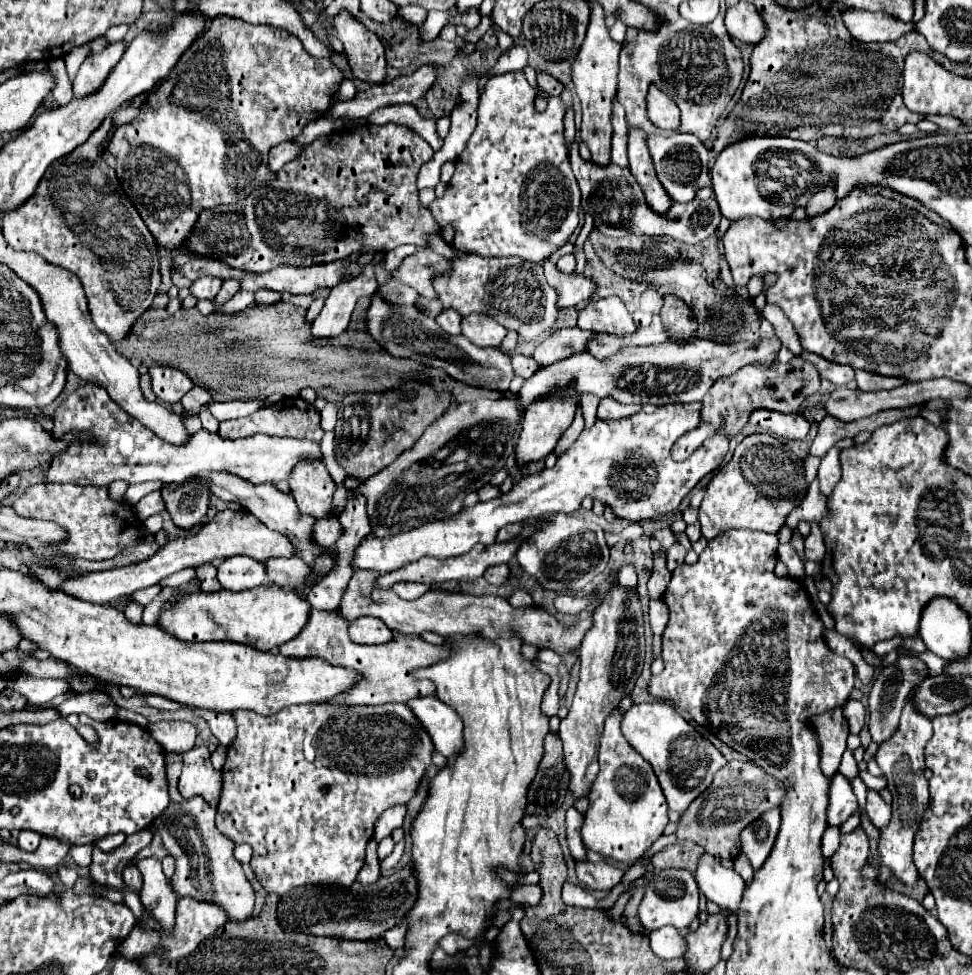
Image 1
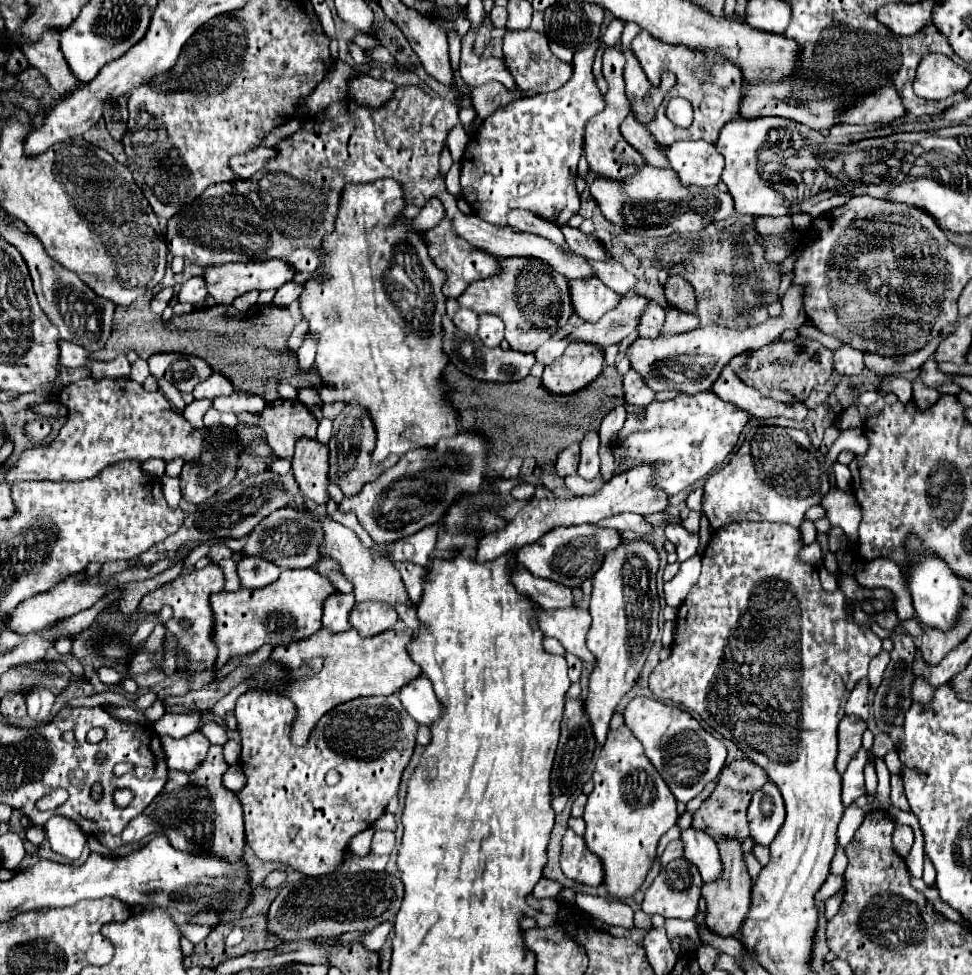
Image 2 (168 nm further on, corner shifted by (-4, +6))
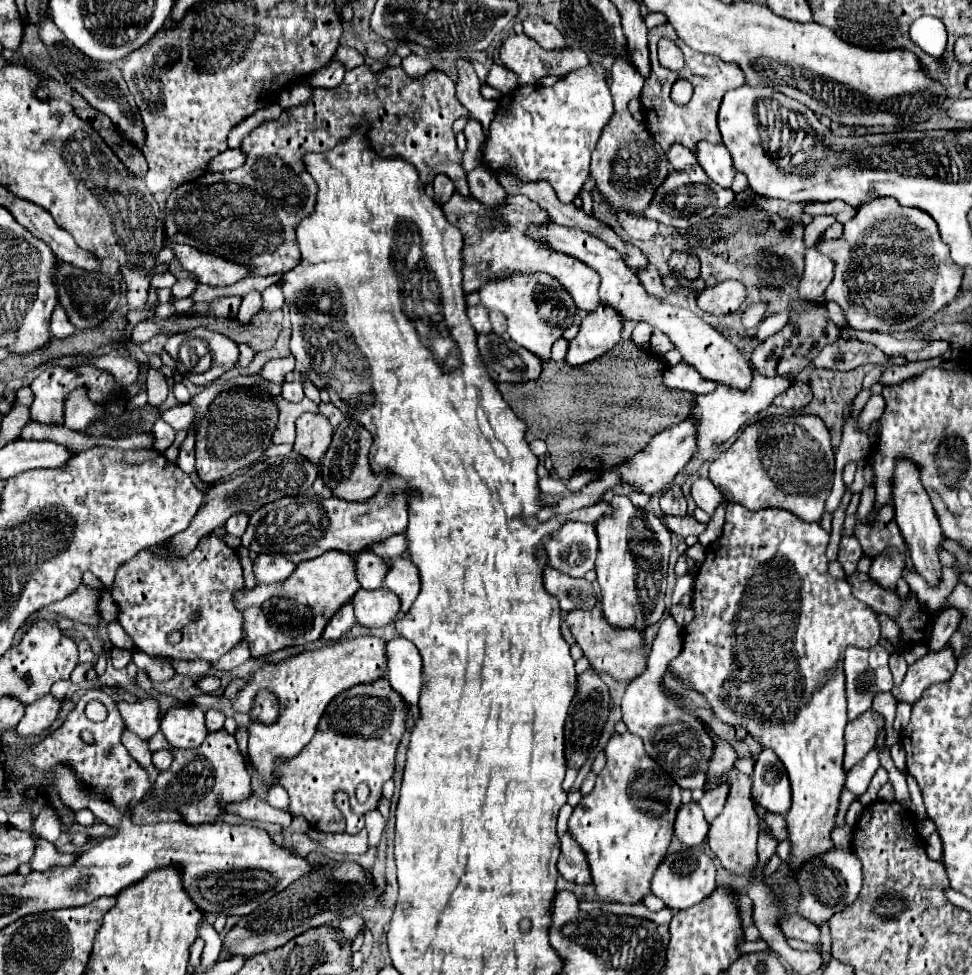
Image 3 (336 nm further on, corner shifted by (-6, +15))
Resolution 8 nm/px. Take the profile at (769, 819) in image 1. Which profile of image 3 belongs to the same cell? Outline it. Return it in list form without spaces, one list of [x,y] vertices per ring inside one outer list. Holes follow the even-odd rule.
[[[764,748],[754,766],[752,798],[768,812],[786,814],[790,808],[790,796],[792,792],[784,764],[780,764],[780,758],[770,748]]]

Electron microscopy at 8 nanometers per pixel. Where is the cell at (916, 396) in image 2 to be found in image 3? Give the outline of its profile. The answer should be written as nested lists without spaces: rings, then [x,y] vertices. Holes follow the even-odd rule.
[[[935,340],[928,343],[928,345],[918,352],[909,352],[906,355],[906,360],[909,362],[909,358],[924,358],[930,359],[943,355],[948,351],[951,346],[950,343],[944,340]]]

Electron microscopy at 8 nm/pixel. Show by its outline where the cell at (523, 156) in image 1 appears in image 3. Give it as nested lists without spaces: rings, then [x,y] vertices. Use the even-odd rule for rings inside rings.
[[[590,64],[588,68],[580,68],[576,72],[570,72],[564,80],[560,80],[556,86],[518,86],[510,92],[506,92],[498,100],[498,114],[490,126],[490,134],[484,144],[482,164],[488,166],[492,172],[510,170],[522,180],[548,180],[558,198],[562,202],[572,202],[586,178],[590,176],[590,154],[604,130],[604,126],[614,116],[614,104],[610,96],[610,88],[606,84],[606,70],[600,64]]]

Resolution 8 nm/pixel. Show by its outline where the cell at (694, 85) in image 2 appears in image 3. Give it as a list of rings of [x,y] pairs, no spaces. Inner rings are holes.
[[[662,24],[662,26],[656,26],[650,30],[648,34],[648,48],[650,48],[650,62],[652,62],[652,70],[650,70],[650,76],[642,88],[642,94],[640,94],[640,102],[642,102],[642,108],[644,108],[644,124],[648,128],[648,132],[652,134],[652,138],[656,140],[656,144],[662,146],[662,150],[670,150],[670,146],[674,144],[682,144],[690,150],[696,150],[696,144],[700,140],[708,140],[712,144],[720,142],[720,130],[718,130],[718,124],[716,124],[716,118],[718,118],[718,108],[720,108],[720,102],[722,102],[722,96],[732,90],[732,88],[738,88],[742,86],[746,80],[744,80],[744,72],[736,66],[736,64],[726,64],[722,62],[720,58],[716,56],[708,56],[708,54],[698,54],[698,52],[692,52],[692,48],[688,48],[674,32],[674,28],[670,24]],[[660,38],[672,38],[676,42],[676,46],[680,46],[680,50],[684,52],[684,58],[686,58],[686,64],[682,70],[678,72],[672,72],[672,70],[666,70],[664,66],[660,66],[658,58],[656,58],[656,44]],[[676,80],[688,80],[692,86],[694,86],[694,96],[688,104],[680,106],[676,104],[672,98],[670,98],[670,90],[672,90],[672,84]]]

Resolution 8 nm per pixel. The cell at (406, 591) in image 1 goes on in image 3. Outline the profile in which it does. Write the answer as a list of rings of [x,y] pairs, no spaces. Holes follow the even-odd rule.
[[[408,556],[394,560],[394,564],[386,576],[386,588],[392,590],[402,600],[400,612],[408,614],[410,606],[414,604],[414,600],[420,592],[420,576]]]

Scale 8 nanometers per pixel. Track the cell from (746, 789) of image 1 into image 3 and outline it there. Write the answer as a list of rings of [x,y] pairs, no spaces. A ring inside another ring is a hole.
[[[726,784],[704,792],[704,796],[700,800],[700,806],[702,806],[704,816],[706,816],[708,822],[712,822],[722,812],[722,806],[726,802],[726,796],[728,796],[728,786]]]

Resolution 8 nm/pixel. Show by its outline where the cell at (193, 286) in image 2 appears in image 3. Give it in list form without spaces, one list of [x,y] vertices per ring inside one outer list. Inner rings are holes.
[[[194,278],[178,280],[178,282],[172,286],[172,298],[176,298],[176,300],[180,300],[180,298],[188,298],[188,296],[194,292],[196,284],[198,284],[198,282],[196,282]]]

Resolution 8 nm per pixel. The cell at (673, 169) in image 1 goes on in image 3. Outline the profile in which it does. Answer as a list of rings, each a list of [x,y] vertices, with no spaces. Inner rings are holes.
[[[700,142],[696,150],[698,164],[704,168],[710,180],[714,180],[722,188],[730,188],[736,176],[736,168],[732,164],[732,156],[724,144]]]

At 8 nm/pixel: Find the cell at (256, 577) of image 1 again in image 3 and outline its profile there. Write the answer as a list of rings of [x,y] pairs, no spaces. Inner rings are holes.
[[[260,554],[254,562],[254,574],[260,584],[274,584],[284,582],[296,570],[296,564],[284,560],[284,556],[268,556]]]

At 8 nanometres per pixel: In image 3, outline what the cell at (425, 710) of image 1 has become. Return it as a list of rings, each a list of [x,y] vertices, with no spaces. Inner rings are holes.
[[[396,638],[386,644],[386,658],[392,688],[408,704],[418,704],[422,690],[422,664],[418,648],[404,638]]]

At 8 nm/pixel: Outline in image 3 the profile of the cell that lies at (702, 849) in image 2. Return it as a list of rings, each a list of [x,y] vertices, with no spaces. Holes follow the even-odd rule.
[[[690,802],[686,806],[680,806],[678,814],[676,814],[676,836],[688,846],[694,848],[698,844],[704,842],[710,824],[706,822],[702,808],[698,806],[698,802]]]

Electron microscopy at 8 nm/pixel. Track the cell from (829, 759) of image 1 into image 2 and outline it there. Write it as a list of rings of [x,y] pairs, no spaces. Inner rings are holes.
[[[844,715],[838,723],[838,757],[836,757],[836,771],[844,773],[850,759],[862,745],[862,731],[866,723],[856,715]]]

